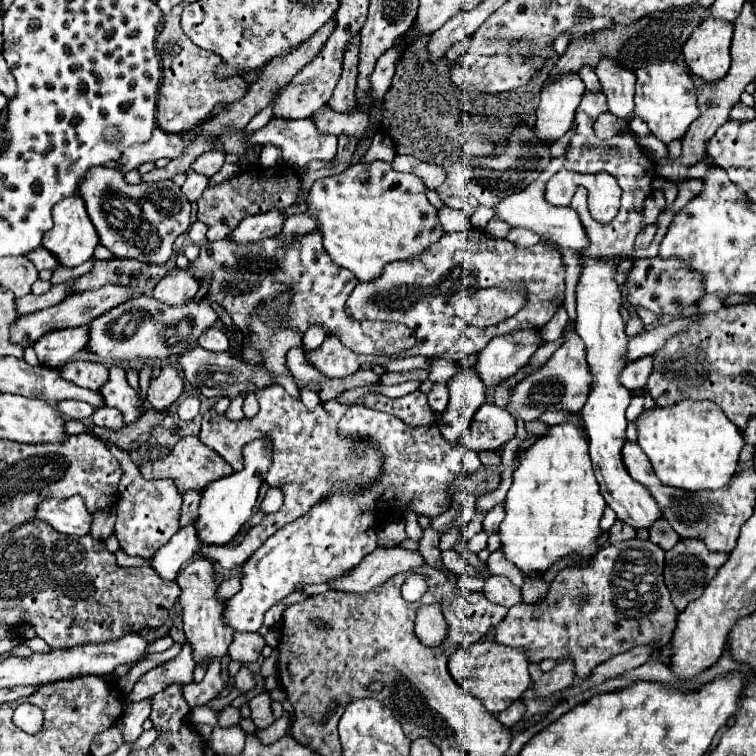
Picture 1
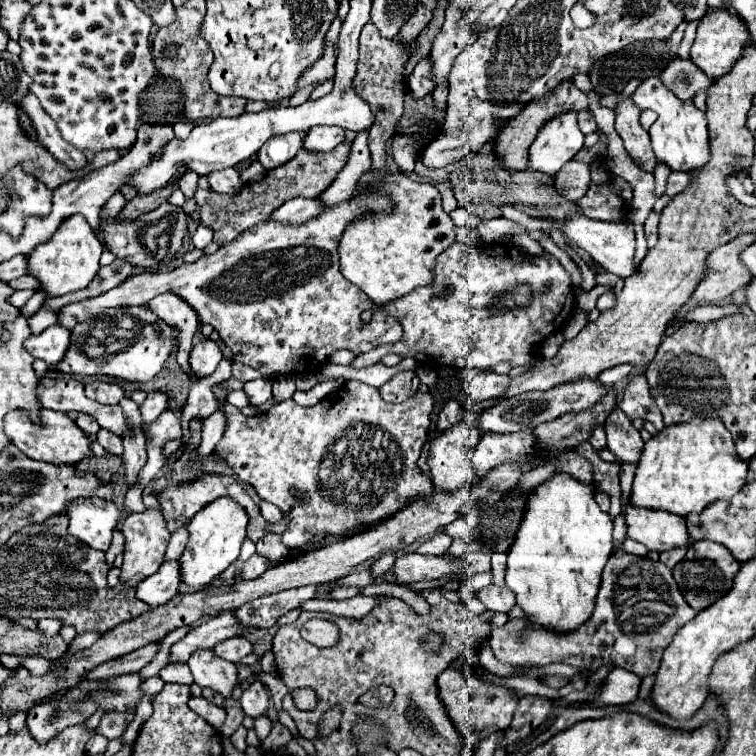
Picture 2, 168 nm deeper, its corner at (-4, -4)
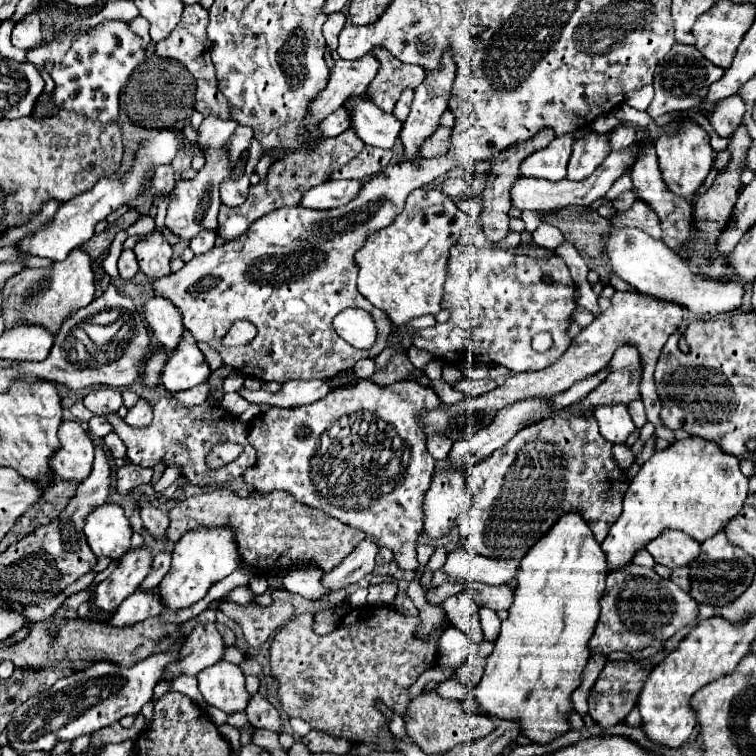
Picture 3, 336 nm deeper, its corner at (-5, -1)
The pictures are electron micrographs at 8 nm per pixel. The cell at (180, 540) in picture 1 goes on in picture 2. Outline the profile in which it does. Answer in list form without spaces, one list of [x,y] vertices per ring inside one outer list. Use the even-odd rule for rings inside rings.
[[[169,560],[163,562],[155,574],[145,578],[145,582],[137,584],[137,598],[155,608],[169,602],[177,594],[179,584],[181,584],[181,564],[179,560]]]

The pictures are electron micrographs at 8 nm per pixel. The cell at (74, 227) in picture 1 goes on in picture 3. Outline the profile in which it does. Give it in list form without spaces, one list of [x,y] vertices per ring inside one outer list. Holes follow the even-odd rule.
[[[74,249],[64,261],[54,263],[48,269],[30,269],[20,271],[14,279],[8,281],[8,287],[2,291],[2,311],[4,311],[4,329],[14,329],[18,319],[24,319],[26,325],[40,325],[52,335],[58,335],[64,319],[74,311],[86,307],[94,299],[94,275],[90,267],[90,257],[82,249]]]

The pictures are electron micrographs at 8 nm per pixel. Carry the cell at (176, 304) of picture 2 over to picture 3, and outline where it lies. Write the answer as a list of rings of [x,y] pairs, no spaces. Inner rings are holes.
[[[152,297],[142,305],[144,319],[154,337],[168,349],[174,349],[186,331],[180,311],[164,297]]]

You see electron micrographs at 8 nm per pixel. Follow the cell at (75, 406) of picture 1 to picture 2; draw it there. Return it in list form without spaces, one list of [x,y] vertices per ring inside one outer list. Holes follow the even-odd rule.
[[[81,412],[81,414],[79,414],[79,418],[77,418],[77,426],[79,426],[87,436],[95,436],[95,434],[97,434],[97,430],[101,428],[93,416],[83,414],[83,412]]]

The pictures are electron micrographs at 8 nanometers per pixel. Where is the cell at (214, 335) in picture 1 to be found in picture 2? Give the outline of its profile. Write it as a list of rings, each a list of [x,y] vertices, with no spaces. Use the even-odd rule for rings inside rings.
[[[203,338],[203,340],[201,340],[199,344],[195,344],[193,350],[191,350],[189,362],[191,362],[191,370],[195,370],[193,376],[203,378],[203,376],[213,374],[215,368],[219,366],[221,358],[223,358],[221,346],[219,346],[215,340],[211,340],[211,338]]]

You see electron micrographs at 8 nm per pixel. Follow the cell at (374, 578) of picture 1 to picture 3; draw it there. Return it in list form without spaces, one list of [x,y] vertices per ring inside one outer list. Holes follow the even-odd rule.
[[[456,549],[448,555],[444,571],[454,579],[466,579],[466,581],[480,581],[486,585],[504,585],[514,579],[514,571],[518,571],[520,561],[508,559],[488,559],[482,555],[474,555],[470,551]]]

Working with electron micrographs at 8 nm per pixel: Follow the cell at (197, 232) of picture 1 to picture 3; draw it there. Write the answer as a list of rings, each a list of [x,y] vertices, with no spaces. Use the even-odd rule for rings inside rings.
[[[202,231],[202,235],[196,235],[192,241],[190,241],[190,249],[198,255],[198,253],[208,253],[212,247],[214,247],[214,239],[216,239],[216,233],[214,231]]]

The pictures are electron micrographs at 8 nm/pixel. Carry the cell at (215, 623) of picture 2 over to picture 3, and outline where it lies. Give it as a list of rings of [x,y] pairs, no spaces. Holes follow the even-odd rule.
[[[176,643],[166,655],[154,655],[144,659],[144,663],[136,663],[134,667],[114,667],[112,663],[98,663],[84,671],[78,671],[70,677],[62,677],[50,689],[42,691],[36,697],[30,697],[26,703],[14,711],[12,719],[6,725],[8,745],[16,751],[16,755],[24,755],[30,751],[52,751],[60,741],[74,741],[80,735],[90,735],[124,715],[136,715],[152,699],[152,689],[160,681],[162,667],[178,655],[182,643]]]

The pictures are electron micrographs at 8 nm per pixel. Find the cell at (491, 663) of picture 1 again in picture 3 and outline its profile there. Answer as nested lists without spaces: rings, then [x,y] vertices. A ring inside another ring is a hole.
[[[428,691],[418,695],[410,705],[404,715],[404,725],[408,737],[426,753],[426,755],[436,755],[436,753],[446,753],[450,747],[482,739],[490,731],[494,731],[494,719],[490,717],[470,717],[462,711],[462,701],[450,701],[442,699],[436,691]]]

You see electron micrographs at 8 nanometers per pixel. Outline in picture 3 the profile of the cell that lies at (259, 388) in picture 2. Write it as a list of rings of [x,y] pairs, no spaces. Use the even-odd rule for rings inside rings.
[[[224,393],[222,407],[224,407],[228,413],[232,413],[232,415],[242,415],[242,413],[250,407],[250,403],[244,401],[238,393]]]

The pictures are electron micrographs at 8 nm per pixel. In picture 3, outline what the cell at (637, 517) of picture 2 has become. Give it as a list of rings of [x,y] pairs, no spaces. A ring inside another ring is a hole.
[[[666,531],[666,535],[660,535],[650,543],[648,553],[656,563],[668,569],[678,569],[688,567],[700,555],[700,543],[682,531]]]

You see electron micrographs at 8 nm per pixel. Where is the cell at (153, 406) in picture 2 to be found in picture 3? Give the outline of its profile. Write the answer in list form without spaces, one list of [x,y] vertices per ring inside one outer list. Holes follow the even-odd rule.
[[[140,399],[140,401],[128,411],[128,415],[124,417],[124,421],[126,421],[130,427],[138,427],[138,429],[148,427],[148,425],[152,423],[152,407],[150,407],[144,399]]]

